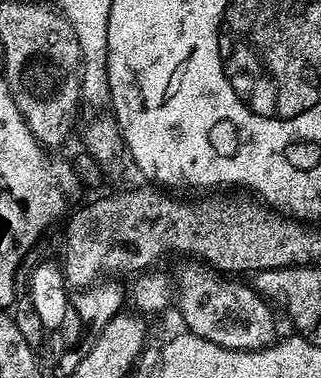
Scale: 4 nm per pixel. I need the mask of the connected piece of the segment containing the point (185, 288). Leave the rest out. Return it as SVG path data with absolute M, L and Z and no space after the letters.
M198 259L184 262L173 274L173 305L179 308L186 332L233 351L253 351L275 344L277 334L272 306L250 284L242 285L239 282L242 280L232 279Z

